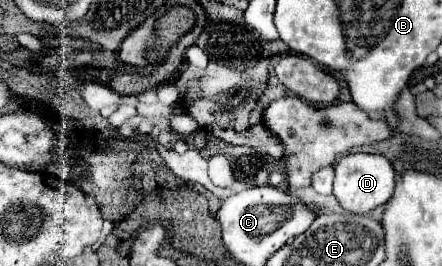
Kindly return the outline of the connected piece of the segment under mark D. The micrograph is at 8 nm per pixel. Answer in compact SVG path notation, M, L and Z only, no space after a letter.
M350 153L350 155L344 155L334 165L334 169L336 169L334 197L342 205L342 209L348 211L348 213L368 213L368 211L384 205L390 199L392 191L394 191L394 181L396 181L394 167L382 155Z

